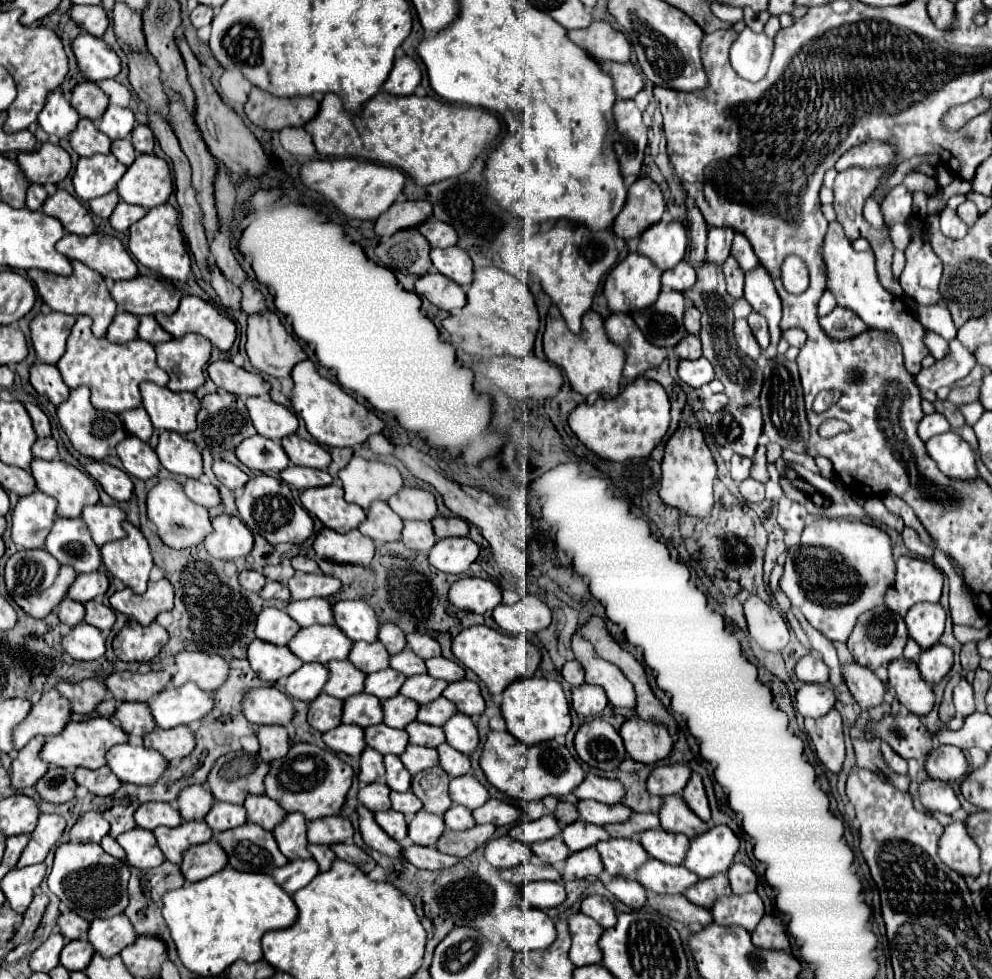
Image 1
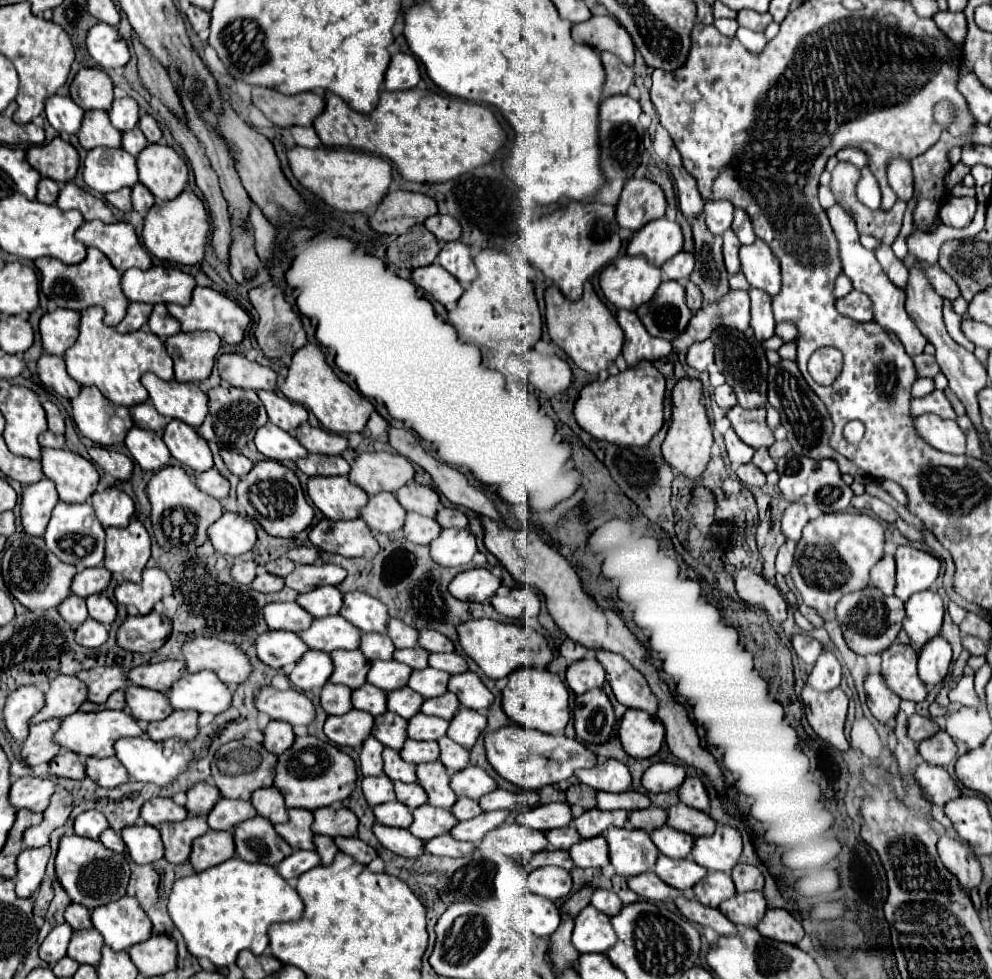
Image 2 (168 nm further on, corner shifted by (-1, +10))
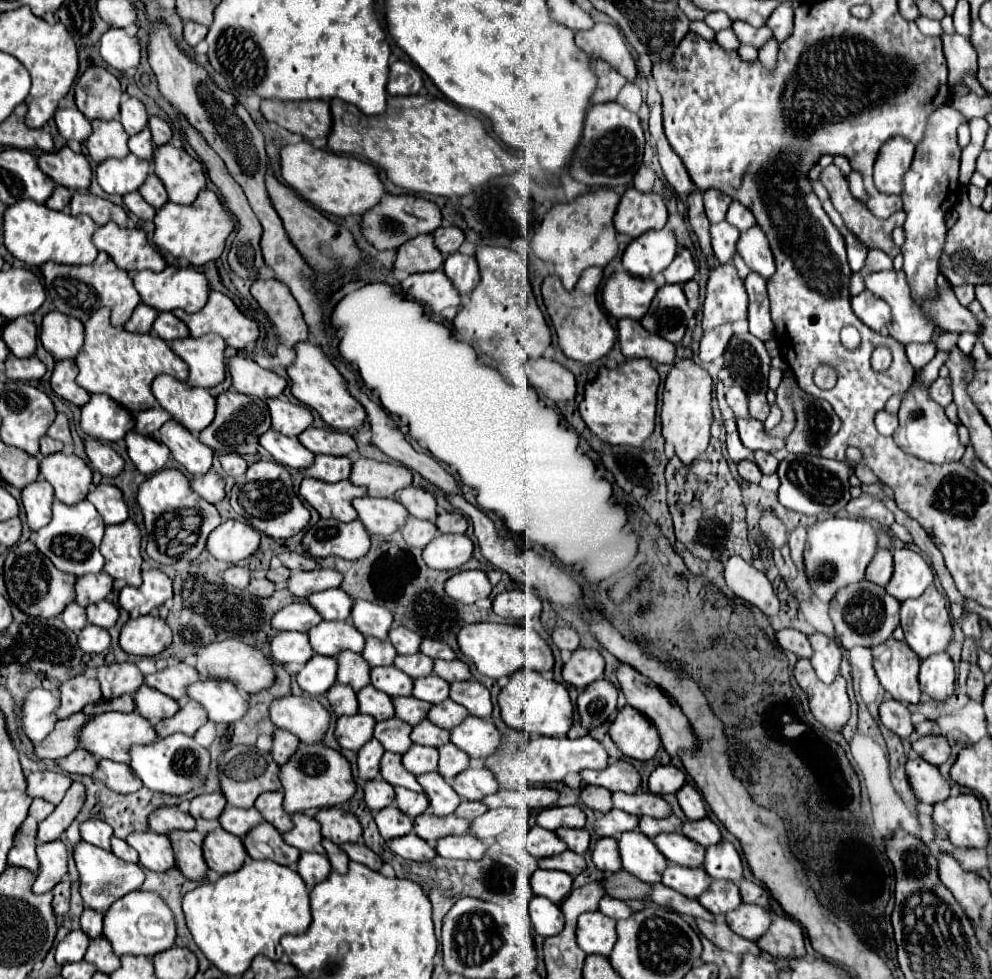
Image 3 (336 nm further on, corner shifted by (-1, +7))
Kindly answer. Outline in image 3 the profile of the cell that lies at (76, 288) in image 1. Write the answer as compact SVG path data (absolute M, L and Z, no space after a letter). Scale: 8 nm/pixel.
M99 252L95 262L87 266L63 266L55 262L45 262L41 266L41 272L43 272L45 290L51 296L55 308L59 312L79 318L81 322L87 322L95 310L107 306L111 308L113 326L123 328L125 322L131 318L135 306L141 302L137 290L133 288L131 276L125 270L119 270L105 252Z

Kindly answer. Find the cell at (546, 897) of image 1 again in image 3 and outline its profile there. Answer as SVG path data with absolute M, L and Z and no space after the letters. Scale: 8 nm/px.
M535 870L531 878L533 892L537 896L545 896L555 904L561 904L563 898L571 892L573 878L559 870Z

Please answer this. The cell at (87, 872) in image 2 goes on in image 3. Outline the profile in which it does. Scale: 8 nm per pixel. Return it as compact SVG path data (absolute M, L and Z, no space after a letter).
M77 842L73 846L73 860L75 860L77 872L79 872L79 884L81 884L79 892L81 892L83 904L97 912L105 912L115 900L137 890L145 880L145 874L137 864L123 862L113 852L87 844L87 842Z

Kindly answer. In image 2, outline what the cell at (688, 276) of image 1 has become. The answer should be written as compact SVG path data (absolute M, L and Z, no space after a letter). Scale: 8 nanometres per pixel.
M681 251L661 267L663 279L673 279L673 281L685 283L693 271L693 265L695 265L693 255L687 251Z

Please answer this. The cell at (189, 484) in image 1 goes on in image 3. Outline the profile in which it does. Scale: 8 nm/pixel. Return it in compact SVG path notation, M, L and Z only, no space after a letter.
M215 470L193 478L191 488L211 504L219 504L225 498L225 482Z

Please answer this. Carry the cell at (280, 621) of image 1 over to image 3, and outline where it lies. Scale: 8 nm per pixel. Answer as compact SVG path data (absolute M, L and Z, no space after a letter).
M295 602L285 606L281 612L277 612L271 620L271 626L275 630L295 630L295 632L309 632L313 626L317 626L323 618L313 610L307 602Z

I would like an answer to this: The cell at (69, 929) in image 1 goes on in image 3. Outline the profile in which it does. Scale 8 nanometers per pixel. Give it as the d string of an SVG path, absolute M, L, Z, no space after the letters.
M85 908L81 912L81 918L79 918L79 924L81 924L81 930L89 936L89 938L99 938L103 934L103 914L101 912L95 912L91 908Z

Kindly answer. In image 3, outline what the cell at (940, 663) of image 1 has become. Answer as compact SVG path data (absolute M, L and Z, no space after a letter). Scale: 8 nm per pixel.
M947 652L933 654L921 660L919 672L921 690L933 700L945 700L953 694L955 688L955 670Z

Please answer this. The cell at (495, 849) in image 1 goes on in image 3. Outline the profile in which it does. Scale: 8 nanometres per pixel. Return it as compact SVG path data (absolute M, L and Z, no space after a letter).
M533 826L527 834L527 852L533 858L545 858L545 856L555 856L565 852L565 842L557 838L555 832L549 832L541 826Z

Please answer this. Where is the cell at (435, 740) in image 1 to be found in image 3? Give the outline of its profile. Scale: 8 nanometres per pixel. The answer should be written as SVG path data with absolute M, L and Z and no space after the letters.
M425 718L425 720L421 720L421 724L413 726L411 740L413 740L415 744L423 744L423 746L439 748L439 746L443 746L443 744L449 742L449 732L447 732L445 728L435 726L433 722L429 722L429 720Z

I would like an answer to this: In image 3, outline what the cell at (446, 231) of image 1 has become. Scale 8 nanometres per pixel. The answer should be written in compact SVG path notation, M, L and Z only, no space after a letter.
M439 226L439 228L433 232L433 238L435 238L435 246L437 246L443 254L457 252L459 246L463 244L463 240L465 240L461 228L457 228L457 226Z

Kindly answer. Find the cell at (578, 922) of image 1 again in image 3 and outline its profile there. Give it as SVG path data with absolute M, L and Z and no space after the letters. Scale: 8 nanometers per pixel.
M599 910L585 912L579 916L577 944L585 954L609 956L615 942L617 942L617 932L613 918L601 914Z

